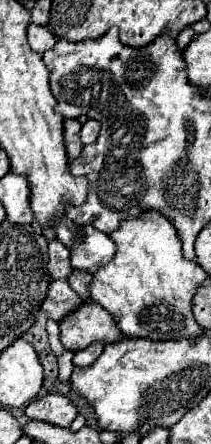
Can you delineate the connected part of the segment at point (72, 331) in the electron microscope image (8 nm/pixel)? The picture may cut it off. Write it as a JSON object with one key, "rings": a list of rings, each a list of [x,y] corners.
{"rings":[[[85,302],[77,310],[67,314],[59,322],[59,330],[61,344],[71,352],[83,350],[83,346],[91,344],[93,340],[111,344],[123,336],[117,330],[113,316],[95,302]]]}

